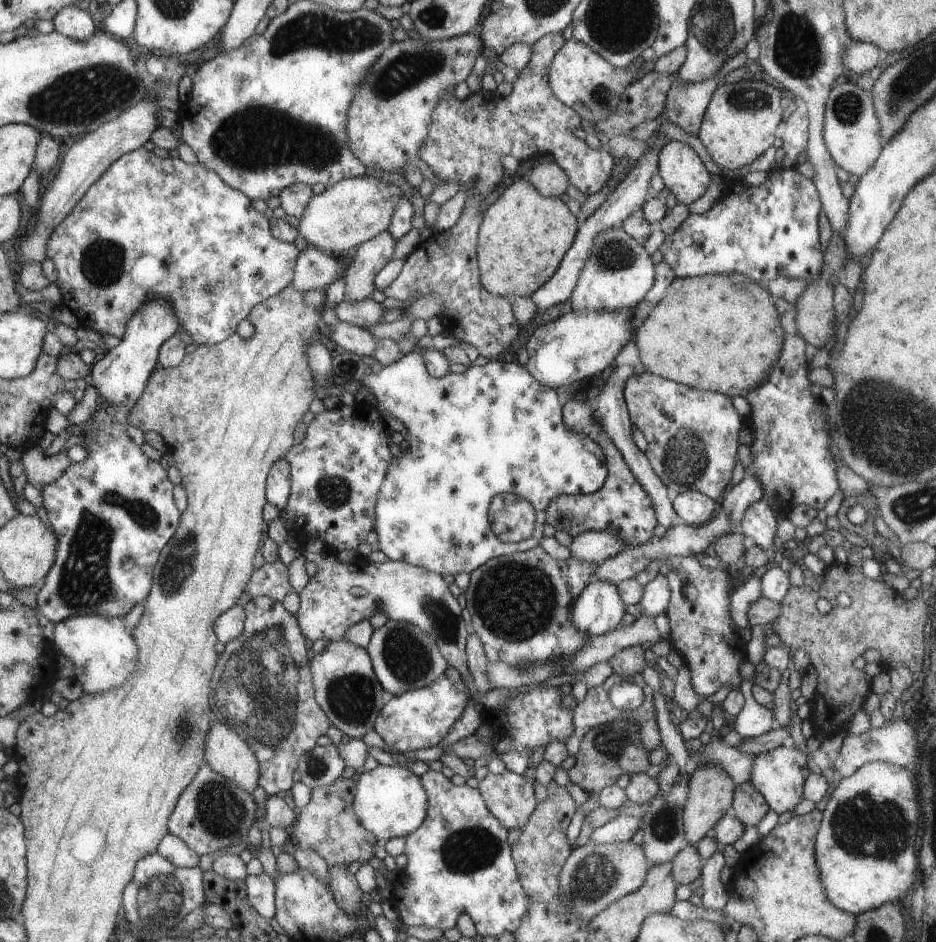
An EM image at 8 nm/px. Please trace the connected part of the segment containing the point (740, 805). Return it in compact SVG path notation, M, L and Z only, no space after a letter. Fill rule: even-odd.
M752 781L737 786L731 812L746 826L757 825L769 809L765 795L753 785Z

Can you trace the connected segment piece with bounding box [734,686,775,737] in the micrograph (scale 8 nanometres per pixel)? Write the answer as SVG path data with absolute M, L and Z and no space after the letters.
M744 686L742 692L746 696L746 704L744 703L742 710L735 716L735 731L743 737L760 737L770 732L774 724L774 710L758 704L748 686Z

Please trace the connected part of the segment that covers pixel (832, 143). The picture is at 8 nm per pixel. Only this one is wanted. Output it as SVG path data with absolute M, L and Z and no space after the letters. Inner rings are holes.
M846 82L832 88L829 98L830 102L825 108L826 146L838 167L862 177L873 168L884 146L882 126L875 110L873 95L869 91L862 90L862 87Z

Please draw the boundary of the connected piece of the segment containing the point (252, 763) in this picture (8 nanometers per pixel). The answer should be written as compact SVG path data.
M215 722L209 728L206 764L249 793L260 784L260 763L257 755L226 723Z

